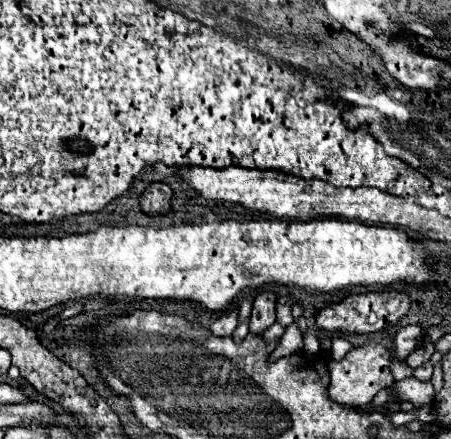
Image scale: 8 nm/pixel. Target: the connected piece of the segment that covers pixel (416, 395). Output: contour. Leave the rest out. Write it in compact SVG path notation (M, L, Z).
M415 376L403 378L403 380L395 382L393 386L386 388L386 390L393 392L397 396L397 402L409 401L415 406L423 406L423 404L431 402L433 396L435 396L431 380L421 382Z

